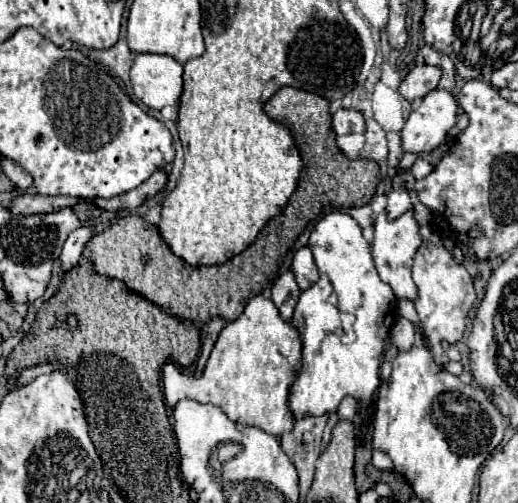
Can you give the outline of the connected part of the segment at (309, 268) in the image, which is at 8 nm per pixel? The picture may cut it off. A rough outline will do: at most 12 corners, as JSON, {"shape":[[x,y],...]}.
{"shape":[[309,247],[293,257],[293,273],[301,291],[317,279],[317,265]]}

